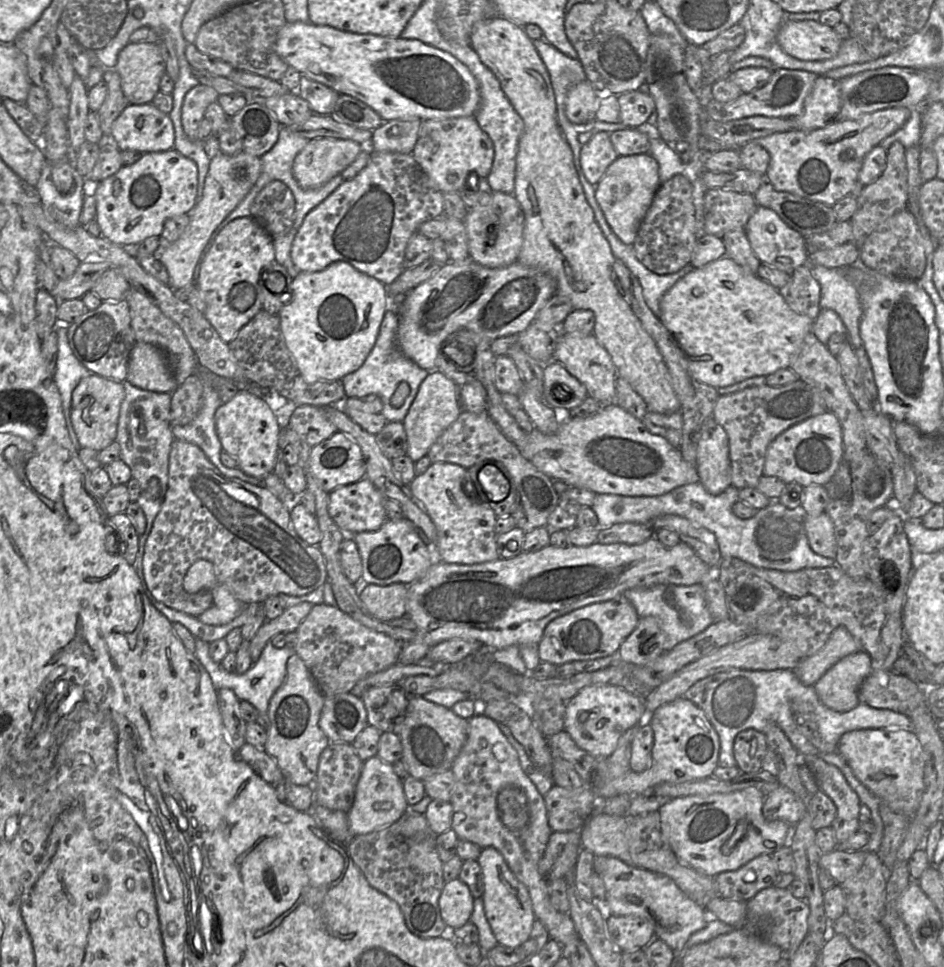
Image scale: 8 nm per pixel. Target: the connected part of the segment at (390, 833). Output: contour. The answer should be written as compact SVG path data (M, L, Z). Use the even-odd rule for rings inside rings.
M396 821L371 833L354 836L348 843L350 857L369 884L399 905L407 928L420 938L444 938L448 930L455 930L446 926L440 914L439 898L445 881L436 837L429 829L425 839L411 840L398 832Z

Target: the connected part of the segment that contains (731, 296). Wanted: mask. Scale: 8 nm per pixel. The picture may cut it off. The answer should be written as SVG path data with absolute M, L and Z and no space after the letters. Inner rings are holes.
M726 255L680 278L662 296L658 318L683 351L691 375L714 388L790 368L814 322L793 311L778 289L757 275L747 273Z

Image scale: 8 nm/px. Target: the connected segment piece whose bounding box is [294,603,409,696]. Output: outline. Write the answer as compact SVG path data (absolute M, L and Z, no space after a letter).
M324 603L316 604L312 607L309 614L298 626L296 634L297 634L297 642L294 651L303 660L303 662L309 669L311 675L313 676L315 682L317 683L318 687L320 688L324 696L330 696L339 693L348 693L351 691L351 689L353 689L353 687L357 684L359 680L367 677L368 675L383 671L389 668L390 666L394 665L395 663L398 663L398 657L402 652L403 648L405 647L405 643L409 642L408 640L407 641L399 640L387 634L372 630L366 627L365 625L361 624L360 622L356 621L345 612L341 611L336 605L331 606Z

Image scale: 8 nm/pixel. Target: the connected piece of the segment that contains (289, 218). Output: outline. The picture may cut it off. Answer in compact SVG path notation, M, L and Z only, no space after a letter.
M281 181L268 183L255 197L251 216L270 236L286 235L292 228L295 199L291 190Z

